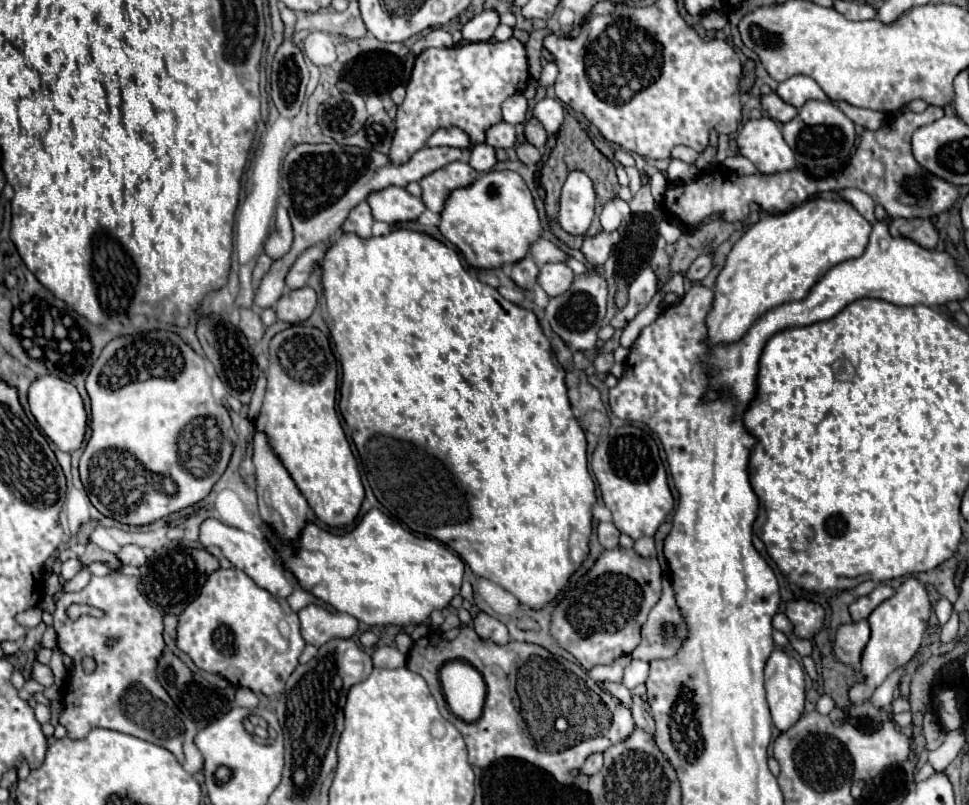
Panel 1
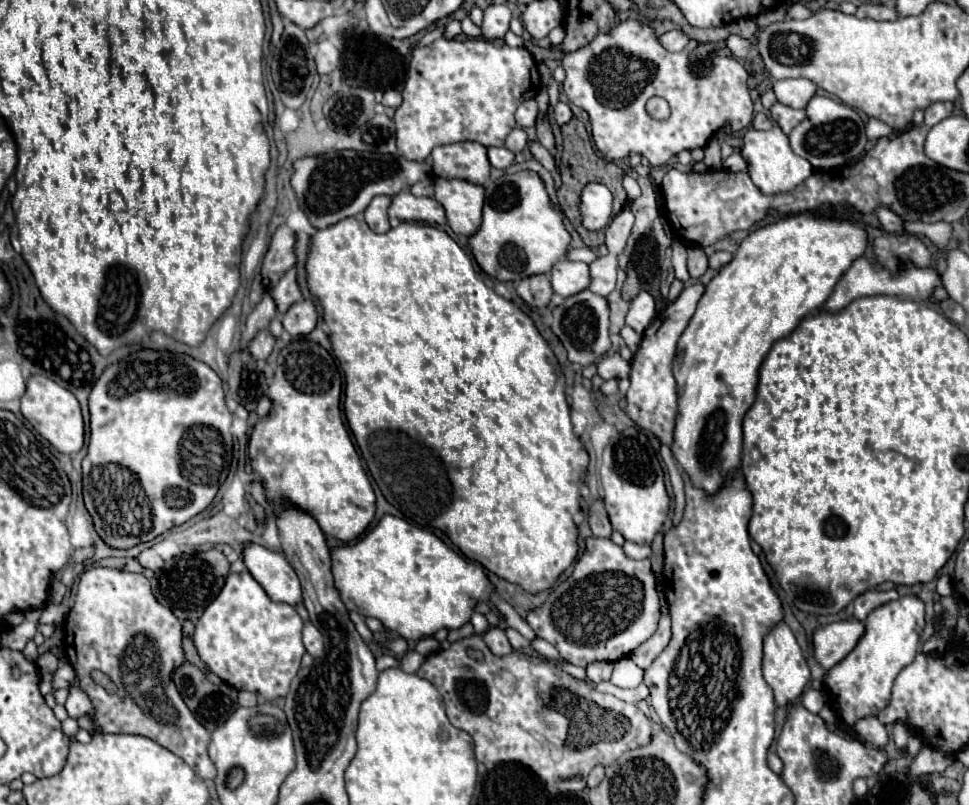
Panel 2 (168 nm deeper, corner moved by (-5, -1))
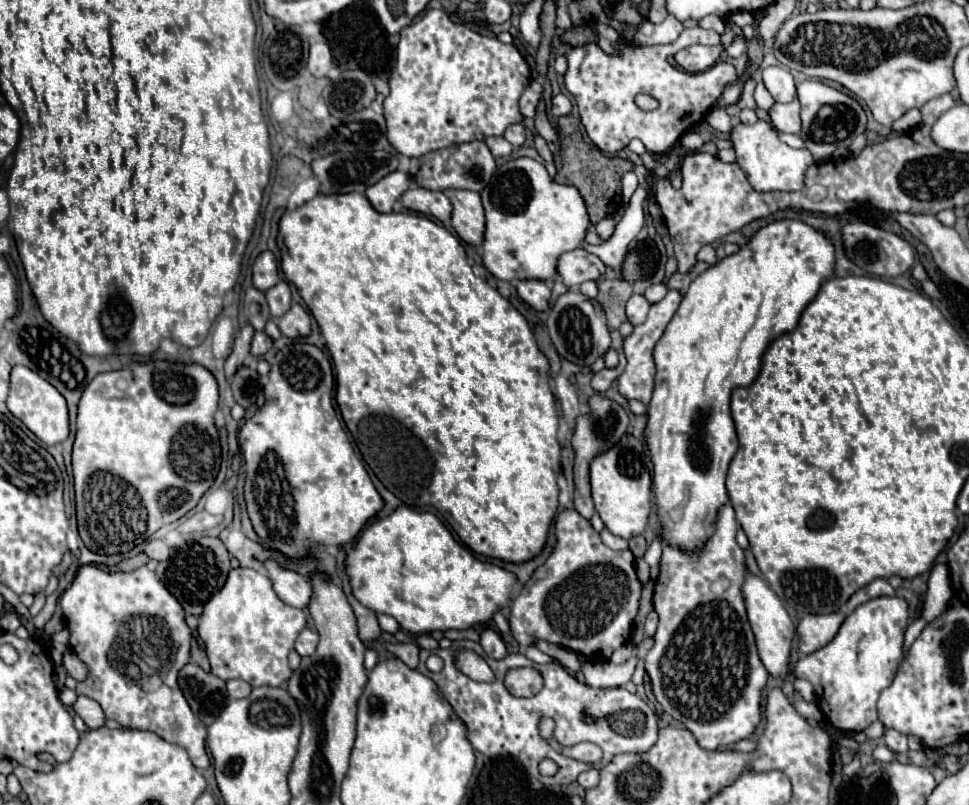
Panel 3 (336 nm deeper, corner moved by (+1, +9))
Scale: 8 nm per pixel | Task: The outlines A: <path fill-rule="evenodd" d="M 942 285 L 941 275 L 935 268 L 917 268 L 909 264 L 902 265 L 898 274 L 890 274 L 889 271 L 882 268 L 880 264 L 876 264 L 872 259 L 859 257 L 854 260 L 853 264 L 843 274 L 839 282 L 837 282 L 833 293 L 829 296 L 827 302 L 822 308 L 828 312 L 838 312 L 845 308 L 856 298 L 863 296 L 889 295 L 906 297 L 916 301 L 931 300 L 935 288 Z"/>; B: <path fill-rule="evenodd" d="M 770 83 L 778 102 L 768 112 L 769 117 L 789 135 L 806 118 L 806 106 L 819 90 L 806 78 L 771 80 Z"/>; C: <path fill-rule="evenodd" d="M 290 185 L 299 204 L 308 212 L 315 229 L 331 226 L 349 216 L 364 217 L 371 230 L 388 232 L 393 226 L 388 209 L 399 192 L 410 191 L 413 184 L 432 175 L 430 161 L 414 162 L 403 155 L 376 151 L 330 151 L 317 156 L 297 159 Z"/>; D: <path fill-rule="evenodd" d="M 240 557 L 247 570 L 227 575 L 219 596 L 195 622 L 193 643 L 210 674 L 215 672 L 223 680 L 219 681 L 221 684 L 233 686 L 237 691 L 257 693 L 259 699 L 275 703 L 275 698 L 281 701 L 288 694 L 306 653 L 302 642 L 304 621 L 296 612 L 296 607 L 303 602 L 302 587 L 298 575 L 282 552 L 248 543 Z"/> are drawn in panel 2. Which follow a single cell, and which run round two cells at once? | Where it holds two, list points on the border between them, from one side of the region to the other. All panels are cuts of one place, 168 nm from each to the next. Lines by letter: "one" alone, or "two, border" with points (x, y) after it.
A: one
B: two, border (778, 102), (790, 107), (805, 109)
C: two, border (392, 197), (384, 194), (377, 195), (366, 206), (362, 214)
D: two, border (247, 569), (271, 599), (295, 607)

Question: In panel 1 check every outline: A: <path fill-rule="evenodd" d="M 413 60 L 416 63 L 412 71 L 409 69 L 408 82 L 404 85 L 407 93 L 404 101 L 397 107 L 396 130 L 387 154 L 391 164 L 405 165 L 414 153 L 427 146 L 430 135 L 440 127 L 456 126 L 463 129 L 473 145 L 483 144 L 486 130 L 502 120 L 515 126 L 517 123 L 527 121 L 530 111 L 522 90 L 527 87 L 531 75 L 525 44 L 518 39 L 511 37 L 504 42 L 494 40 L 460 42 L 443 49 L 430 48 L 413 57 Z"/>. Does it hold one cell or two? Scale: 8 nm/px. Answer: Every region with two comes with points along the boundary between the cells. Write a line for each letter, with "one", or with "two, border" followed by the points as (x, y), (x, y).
A: two, border (521, 91), (514, 92), (501, 104), (500, 111), (503, 119)

